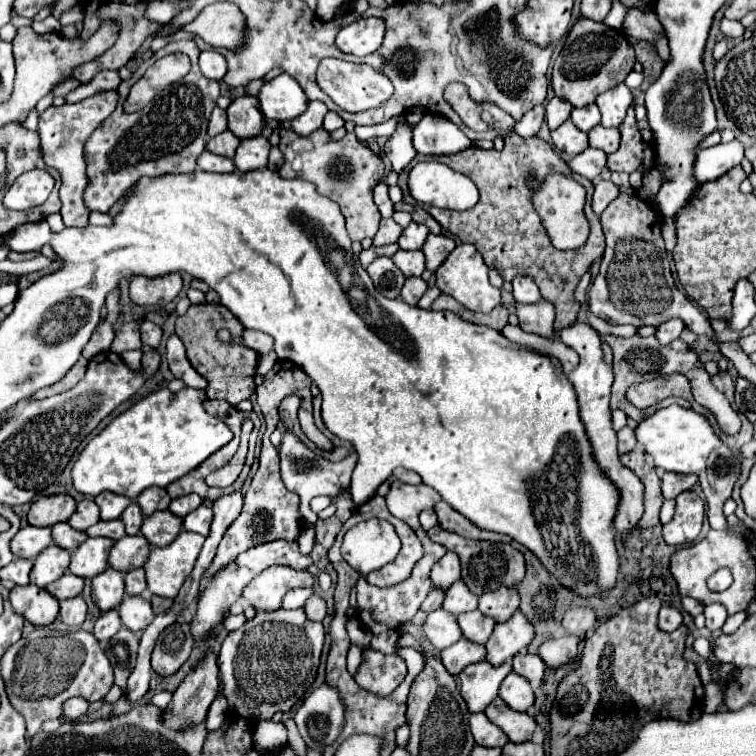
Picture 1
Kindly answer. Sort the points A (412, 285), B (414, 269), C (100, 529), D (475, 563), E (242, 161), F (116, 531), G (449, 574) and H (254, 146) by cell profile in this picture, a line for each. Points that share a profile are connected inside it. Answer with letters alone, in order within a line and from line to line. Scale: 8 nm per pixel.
A
B
C F
D
E H
G

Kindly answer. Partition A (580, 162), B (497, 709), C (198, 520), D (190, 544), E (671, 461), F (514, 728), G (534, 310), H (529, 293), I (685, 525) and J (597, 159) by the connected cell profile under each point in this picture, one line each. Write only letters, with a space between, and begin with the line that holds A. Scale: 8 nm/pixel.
A J
B F
C
D
E
G
H
I

